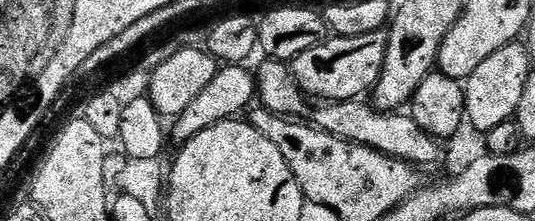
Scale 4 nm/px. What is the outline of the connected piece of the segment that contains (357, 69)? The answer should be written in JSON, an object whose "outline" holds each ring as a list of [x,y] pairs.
{"outline":[[[384,29],[353,37],[332,35],[319,45],[310,47],[310,51],[302,51],[302,55],[290,63],[290,68],[301,91],[309,98],[321,97],[319,100],[324,103],[354,101],[375,89],[386,59],[387,46],[388,34]]]}

